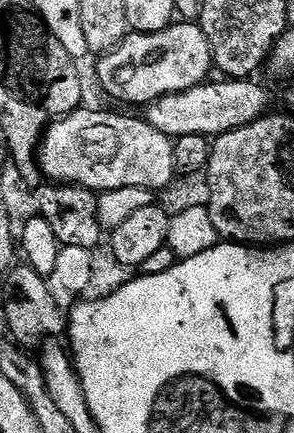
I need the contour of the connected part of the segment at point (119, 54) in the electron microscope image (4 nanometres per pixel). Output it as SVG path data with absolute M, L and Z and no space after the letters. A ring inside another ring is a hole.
M174 23L166 31L157 33L129 32L128 38L112 52L103 54L96 65L96 77L100 85L116 101L125 101L128 105L147 107L159 97L171 93L185 93L195 85L205 84L209 80L209 73L214 68L212 52L206 35L196 23Z

